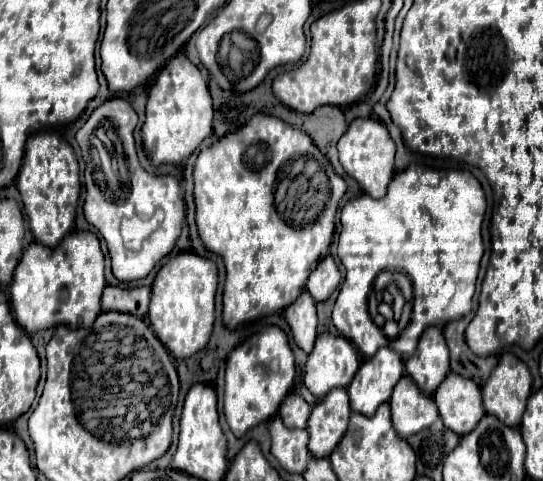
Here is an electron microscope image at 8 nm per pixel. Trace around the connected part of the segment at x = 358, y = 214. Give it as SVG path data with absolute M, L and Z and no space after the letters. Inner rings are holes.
M411 164L407 166L405 170L397 172L393 176L393 180L389 182L389 188L387 188L387 194L383 198L371 198L369 194L359 194L357 198L349 200L345 204L345 208L341 210L341 234L339 234L339 258L343 260L343 266L345 266L345 280L343 280L343 286L339 290L339 296L337 296L337 302L335 302L335 308L333 308L333 324L337 326L339 334L349 338L359 350L363 356L373 356L377 352L377 348L383 348L383 346L391 346L395 348L405 360L415 352L417 348L417 340L421 336L421 332L431 326L431 324L439 324L439 326L445 326L447 322L451 320L457 320L461 318L463 314L467 314L471 310L471 298L473 298L473 292L475 292L475 280L477 280L477 272L479 272L479 262L481 262L481 256L483 256L483 242L481 242L481 222L483 222L483 214L485 214L485 196L483 196L483 188L479 184L479 180L471 174L471 172L431 172L431 170L421 170L417 164ZM381 270L399 270L399 272L407 272L411 276L411 282L413 282L413 312L411 312L411 320L409 324L403 328L401 336L397 338L387 338L385 332L371 320L369 316L369 310L367 310L367 296L369 296L369 290L373 286L373 280L377 278L377 274Z

